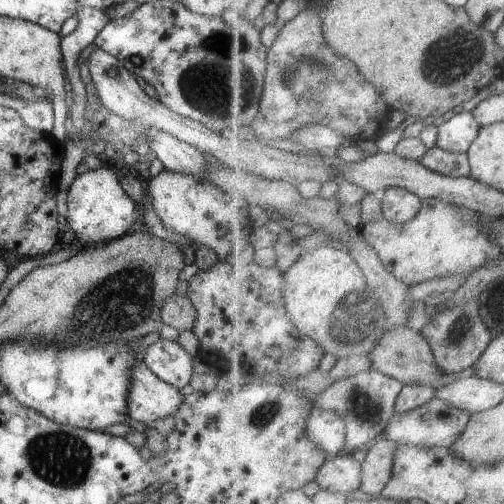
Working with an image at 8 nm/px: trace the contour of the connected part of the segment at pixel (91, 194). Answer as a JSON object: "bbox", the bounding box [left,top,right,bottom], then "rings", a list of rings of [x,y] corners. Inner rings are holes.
{"bbox":[67,168,142,245],"rings":[[[99,168],[76,175],[68,188],[67,226],[72,230],[76,245],[104,244],[117,240],[141,225],[142,206],[136,204],[122,189],[114,169]]]}

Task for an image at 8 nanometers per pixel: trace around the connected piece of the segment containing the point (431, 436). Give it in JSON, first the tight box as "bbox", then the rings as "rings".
{"bbox":[386,398,473,447],"rings":[[[440,398],[432,400],[430,404],[416,408],[408,414],[397,414],[386,428],[386,439],[402,444],[416,444],[417,446],[447,447],[458,442],[458,438],[468,430],[473,414],[468,410],[462,410],[460,406],[454,406]]]}

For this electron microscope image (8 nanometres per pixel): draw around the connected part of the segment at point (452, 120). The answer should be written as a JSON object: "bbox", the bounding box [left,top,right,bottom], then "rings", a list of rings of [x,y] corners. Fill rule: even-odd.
{"bbox":[438,109,483,153],"rings":[[[462,109],[447,117],[439,128],[438,147],[454,153],[469,153],[483,130],[473,111]]]}

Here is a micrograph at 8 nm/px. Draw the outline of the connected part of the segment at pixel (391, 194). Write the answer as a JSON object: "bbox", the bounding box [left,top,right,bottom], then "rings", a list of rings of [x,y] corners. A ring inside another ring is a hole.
{"bbox":[381,188,424,224],"rings":[[[388,188],[381,193],[381,202],[385,217],[400,224],[411,222],[424,209],[420,194],[414,194],[408,188]]]}

